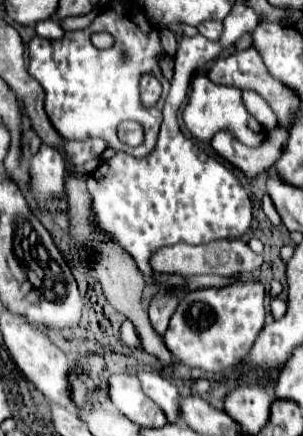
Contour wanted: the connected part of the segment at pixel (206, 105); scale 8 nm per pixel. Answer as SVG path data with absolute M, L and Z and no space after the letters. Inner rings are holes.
M198 73L196 75L196 83L192 83L192 93L188 99L188 105L182 111L182 119L186 123L186 129L192 133L192 137L200 139L200 141L210 141L218 131L228 131L234 133L234 137L238 137L238 141L242 141L248 147L258 147L264 137L266 131L264 127L246 111L240 91L236 87L226 87L226 85L216 85L212 83L206 73Z

